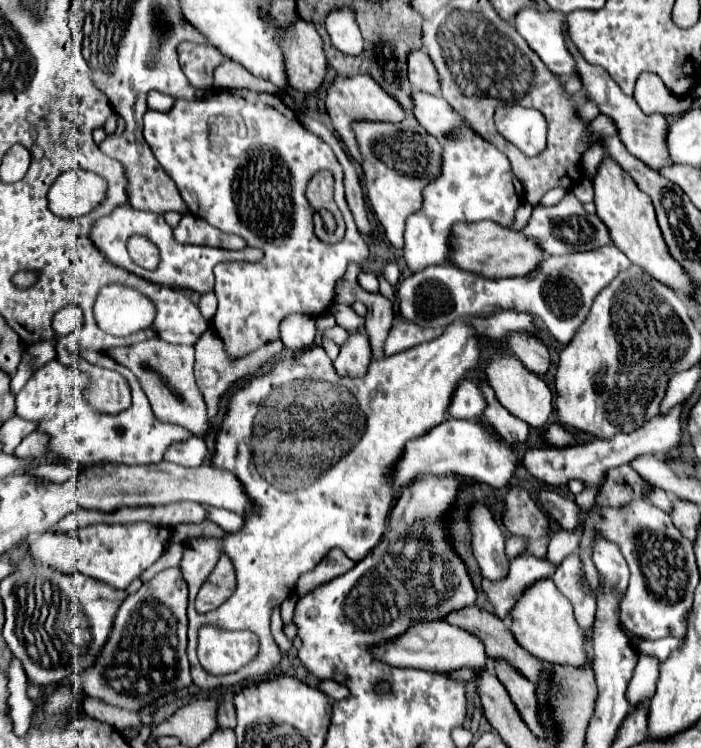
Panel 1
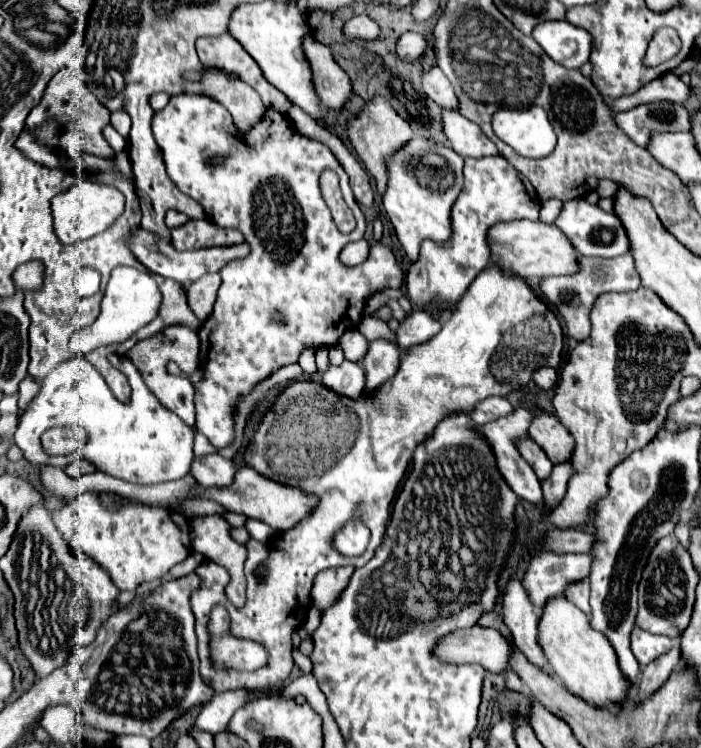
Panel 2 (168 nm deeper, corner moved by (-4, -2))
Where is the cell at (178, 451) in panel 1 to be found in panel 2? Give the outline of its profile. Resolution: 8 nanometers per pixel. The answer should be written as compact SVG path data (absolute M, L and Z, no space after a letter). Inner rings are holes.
M208 454L192 462L192 474L198 478L198 484L202 488L230 486L230 482L234 482L236 472L238 466L232 460L222 458L220 454Z

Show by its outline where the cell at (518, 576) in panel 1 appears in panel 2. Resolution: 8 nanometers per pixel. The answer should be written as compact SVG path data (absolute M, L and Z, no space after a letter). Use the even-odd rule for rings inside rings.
M540 552L528 566L524 588L534 606L564 596L566 588L590 576L592 554Z

